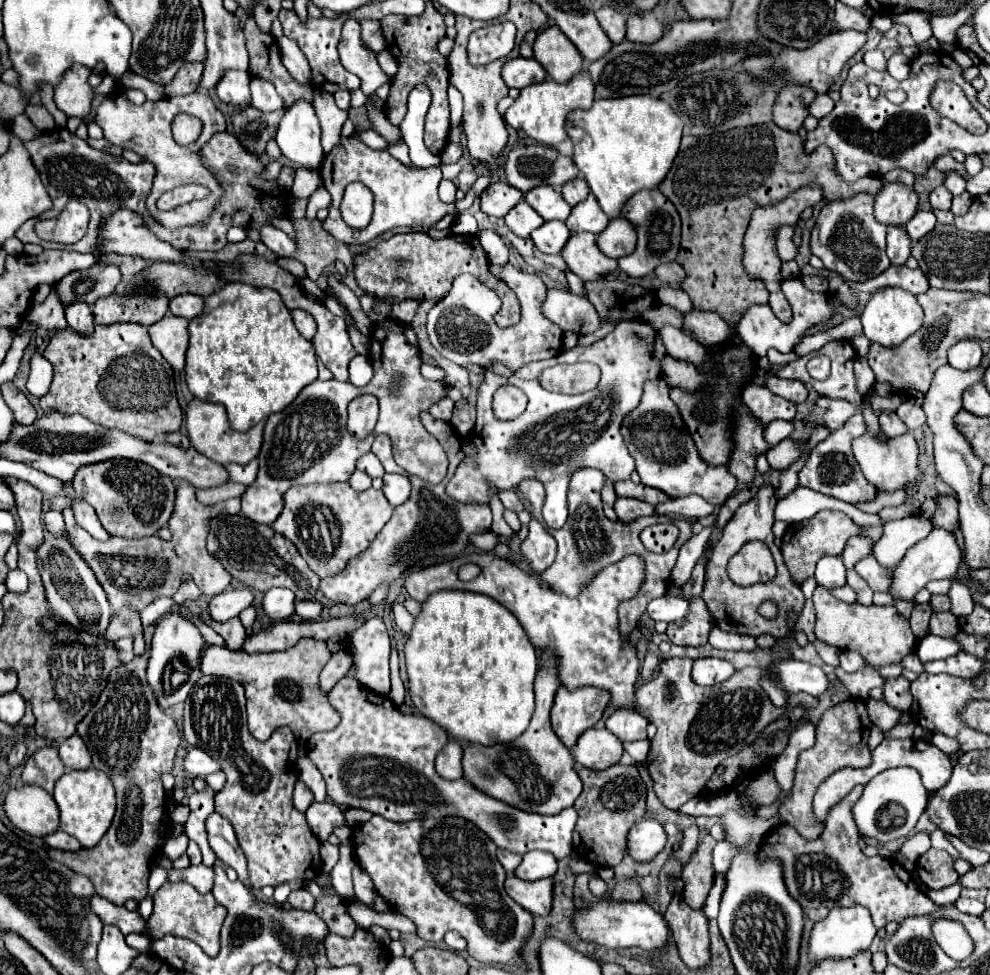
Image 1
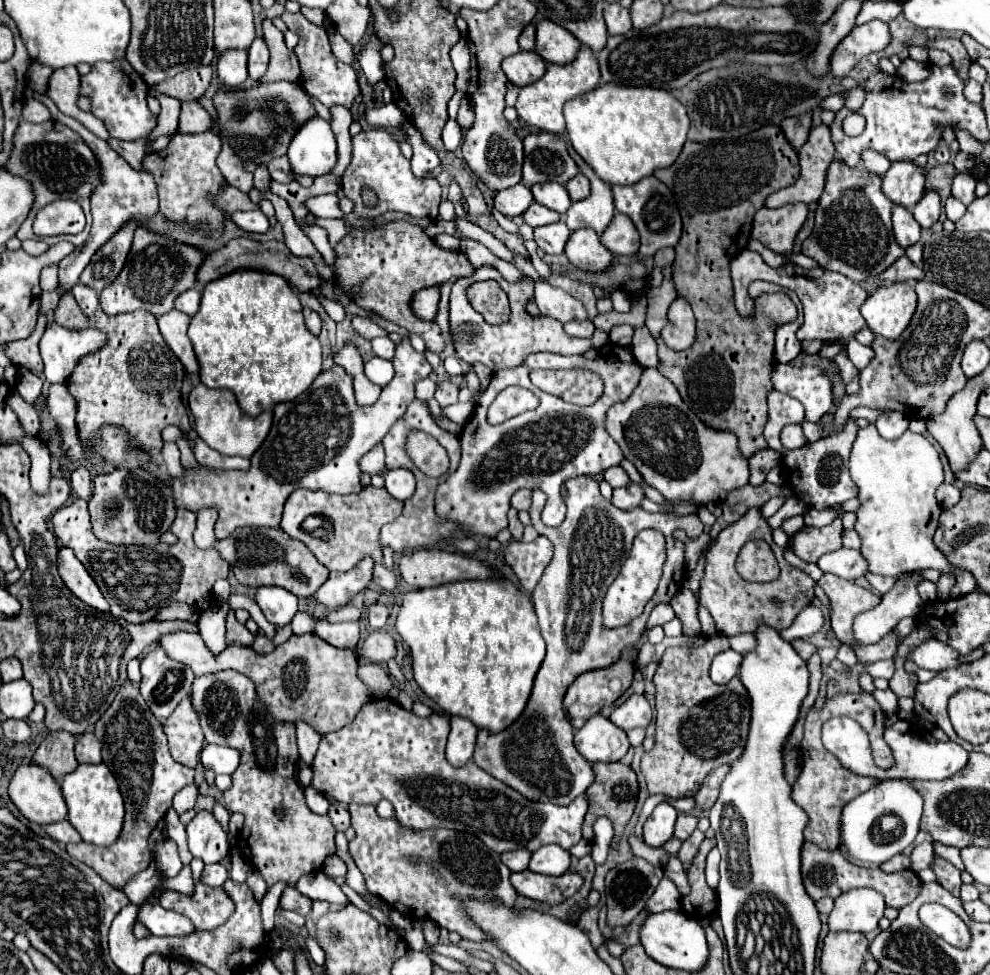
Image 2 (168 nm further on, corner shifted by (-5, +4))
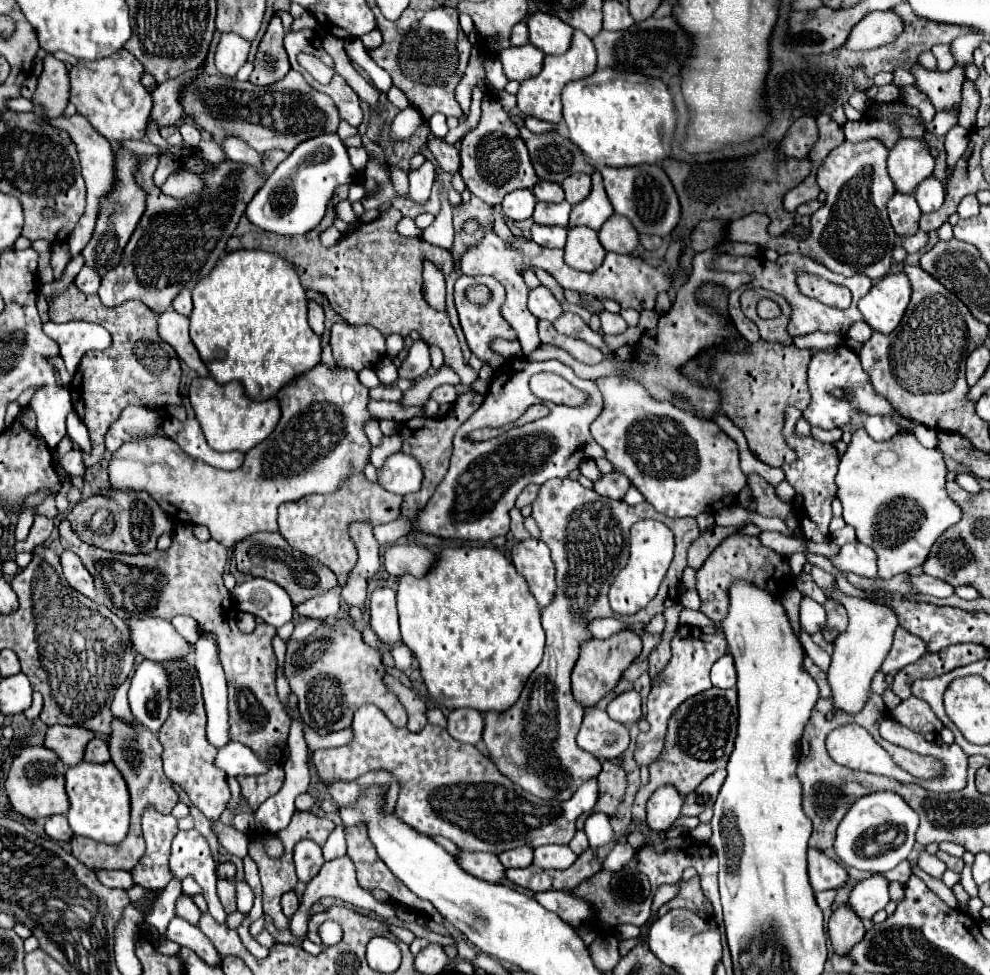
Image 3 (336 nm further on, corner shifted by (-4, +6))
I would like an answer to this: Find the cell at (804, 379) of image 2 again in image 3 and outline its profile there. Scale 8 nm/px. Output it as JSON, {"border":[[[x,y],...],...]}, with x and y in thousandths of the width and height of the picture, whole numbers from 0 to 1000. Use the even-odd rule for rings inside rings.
{"border":[[[847,355],[847,359],[829,359],[823,361],[817,373],[817,400],[819,400],[819,414],[817,418],[811,423],[813,431],[819,433],[819,437],[831,439],[831,441],[839,441],[839,439],[852,439],[854,435],[860,433],[860,427],[864,423],[872,423],[872,425],[888,425],[888,427],[900,427],[902,433],[908,435],[908,439],[912,443],[920,443],[924,437],[928,437],[928,433],[922,433],[914,427],[910,427],[898,412],[896,408],[884,404],[878,384],[874,384],[874,379],[870,377],[868,365],[856,357],[856,355]]]}

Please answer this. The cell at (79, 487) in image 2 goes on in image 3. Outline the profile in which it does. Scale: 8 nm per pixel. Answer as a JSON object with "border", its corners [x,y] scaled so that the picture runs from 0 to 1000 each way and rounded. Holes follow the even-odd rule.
{"border":[[[76,457],[72,464],[64,466],[60,470],[60,476],[72,486],[72,488],[86,488],[86,476],[84,476],[84,466],[82,462]]]}

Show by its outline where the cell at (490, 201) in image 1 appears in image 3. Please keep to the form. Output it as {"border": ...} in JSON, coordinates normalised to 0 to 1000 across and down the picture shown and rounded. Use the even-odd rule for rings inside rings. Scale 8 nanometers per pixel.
{"border":[[[520,195],[520,197],[514,197],[510,201],[506,211],[508,211],[508,217],[512,224],[532,226],[538,222],[540,209],[542,209],[542,203],[538,201],[536,195]]]}

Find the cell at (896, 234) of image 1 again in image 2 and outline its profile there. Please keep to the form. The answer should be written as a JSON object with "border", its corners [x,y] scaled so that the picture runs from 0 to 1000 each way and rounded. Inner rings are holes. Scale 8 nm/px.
{"border":[[[901,211],[901,232],[903,232],[903,242],[905,248],[911,254],[917,254],[929,246],[929,234],[927,228],[923,226],[921,217],[917,217],[911,211]]]}

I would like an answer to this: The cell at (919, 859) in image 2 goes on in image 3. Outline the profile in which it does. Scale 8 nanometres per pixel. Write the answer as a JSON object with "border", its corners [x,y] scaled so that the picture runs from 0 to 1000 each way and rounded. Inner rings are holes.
{"border":[[[930,874],[930,878],[928,878],[928,884],[926,884],[938,898],[942,898],[942,901],[946,901],[946,903],[951,903],[951,898],[953,898],[953,894],[957,892],[957,888],[955,888],[955,884],[951,884],[946,878],[942,878],[942,876],[936,876],[936,874]]]}

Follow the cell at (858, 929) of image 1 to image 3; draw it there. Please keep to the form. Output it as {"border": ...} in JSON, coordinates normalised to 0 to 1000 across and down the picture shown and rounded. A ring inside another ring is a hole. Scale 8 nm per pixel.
{"border":[[[890,896],[870,903],[858,921],[858,929],[866,935],[868,942],[880,942],[884,935],[892,933],[898,925],[898,903]]]}

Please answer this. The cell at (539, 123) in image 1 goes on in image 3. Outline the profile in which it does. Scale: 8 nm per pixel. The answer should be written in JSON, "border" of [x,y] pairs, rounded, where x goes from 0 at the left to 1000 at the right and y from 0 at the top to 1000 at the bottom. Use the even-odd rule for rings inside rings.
{"border":[[[581,31],[579,39],[577,39],[577,47],[569,57],[551,57],[546,76],[526,84],[524,94],[522,94],[522,111],[530,119],[538,119],[538,121],[563,127],[567,123],[567,92],[569,92],[569,88],[573,84],[577,84],[577,82],[593,80],[601,72],[603,72],[601,47],[599,47],[599,43],[597,43],[597,39],[593,35],[589,35],[587,31]]]}

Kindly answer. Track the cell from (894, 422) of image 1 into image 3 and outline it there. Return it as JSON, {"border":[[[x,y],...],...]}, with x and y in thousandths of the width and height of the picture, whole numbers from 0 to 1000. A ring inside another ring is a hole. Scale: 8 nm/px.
{"border":[[[876,427],[872,439],[886,453],[898,451],[900,447],[904,447],[908,443],[906,435],[900,429],[894,429],[894,427]]]}

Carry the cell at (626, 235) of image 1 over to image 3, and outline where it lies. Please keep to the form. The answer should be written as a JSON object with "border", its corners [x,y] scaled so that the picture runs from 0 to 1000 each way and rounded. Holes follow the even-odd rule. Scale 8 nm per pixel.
{"border":[[[619,219],[605,236],[605,248],[613,258],[637,261],[645,250],[645,240],[631,222]]]}

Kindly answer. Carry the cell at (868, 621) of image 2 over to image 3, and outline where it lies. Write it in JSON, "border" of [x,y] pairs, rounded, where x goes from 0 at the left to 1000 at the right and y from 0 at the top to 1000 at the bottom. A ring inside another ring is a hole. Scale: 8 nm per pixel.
{"border":[[[847,604],[838,607],[841,614],[852,622],[858,630],[856,646],[843,656],[839,671],[839,683],[835,687],[835,697],[839,704],[841,728],[854,732],[866,732],[872,728],[880,714],[880,697],[888,689],[892,677],[896,675],[902,658],[902,646],[906,644],[906,632],[896,622],[886,622],[884,617],[874,617],[872,613],[858,611]]]}

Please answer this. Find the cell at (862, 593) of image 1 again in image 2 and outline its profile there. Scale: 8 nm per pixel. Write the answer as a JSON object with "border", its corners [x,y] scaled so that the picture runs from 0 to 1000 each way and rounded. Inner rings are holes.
{"border":[[[877,587],[873,593],[875,593],[887,607],[891,607],[891,609],[895,609],[895,607],[903,601],[903,597],[905,597],[905,593],[891,593],[891,591],[883,591],[883,589],[879,589],[879,587]]]}

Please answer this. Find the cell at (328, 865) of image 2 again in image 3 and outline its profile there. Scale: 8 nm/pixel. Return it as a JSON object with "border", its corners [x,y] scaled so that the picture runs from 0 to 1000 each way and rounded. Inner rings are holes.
{"border":[[[351,878],[346,880],[338,880],[334,884],[328,884],[322,892],[322,896],[310,907],[308,915],[306,915],[306,921],[304,921],[304,929],[302,933],[296,937],[294,942],[294,956],[296,960],[300,960],[302,964],[308,964],[310,962],[310,944],[312,944],[312,935],[316,931],[318,925],[322,925],[324,921],[342,921],[355,929],[361,929],[361,931],[367,931],[367,933],[373,933],[385,942],[397,942],[399,939],[399,933],[395,927],[389,927],[389,925],[383,925],[375,915],[367,913],[363,907],[361,907],[361,901],[359,901],[359,892],[357,892],[357,884],[353,884]]]}

